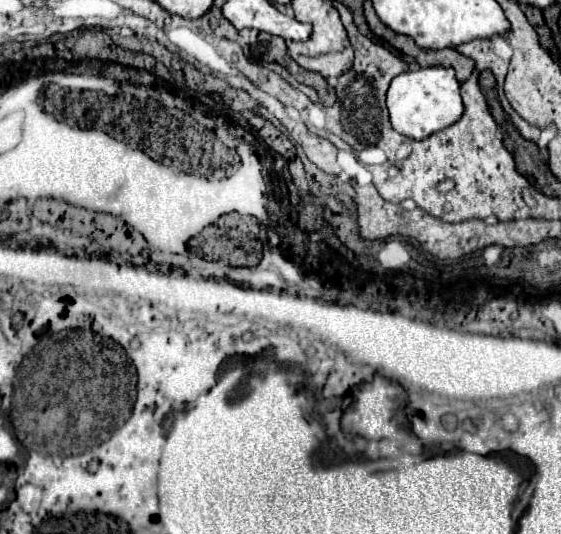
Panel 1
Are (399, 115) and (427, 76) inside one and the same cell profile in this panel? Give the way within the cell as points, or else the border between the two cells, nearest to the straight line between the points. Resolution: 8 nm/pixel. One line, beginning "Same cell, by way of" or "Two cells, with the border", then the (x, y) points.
Same cell, by way of (403, 109), (412, 81)

